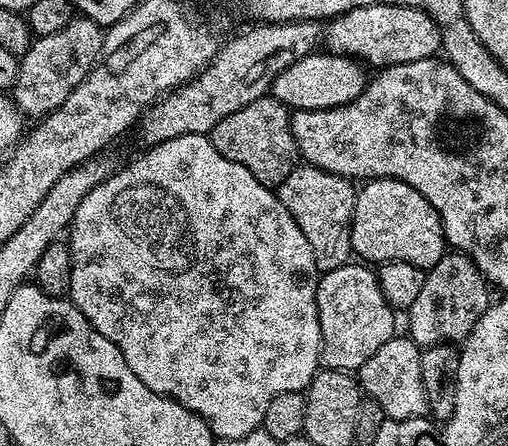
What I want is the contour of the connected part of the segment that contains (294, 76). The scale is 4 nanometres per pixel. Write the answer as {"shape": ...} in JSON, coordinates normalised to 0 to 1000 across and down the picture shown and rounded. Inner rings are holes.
{"shape":[[[618,114],[553,159],[535,182],[530,209],[577,249],[679,235],[701,222],[720,195],[722,164],[713,152],[717,148],[701,130],[646,114]]]}

